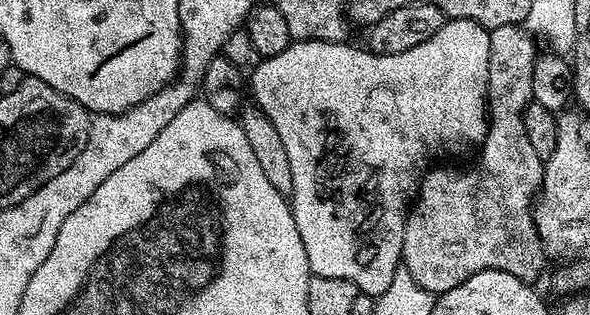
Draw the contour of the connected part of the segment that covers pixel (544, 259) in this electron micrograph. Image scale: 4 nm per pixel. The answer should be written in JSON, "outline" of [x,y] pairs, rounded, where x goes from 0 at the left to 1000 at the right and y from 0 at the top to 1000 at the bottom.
{"outline":[[[876,76],[829,92],[829,108],[831,181],[824,289],[827,390],[824,438],[814,460],[817,498],[812,502],[810,524],[792,546],[768,546],[763,533],[724,543],[714,562],[705,632],[693,663],[685,717],[685,857],[698,870],[705,898],[719,908],[719,921],[737,933],[766,921],[800,883],[800,870],[820,857],[847,857],[883,889],[905,895],[917,870],[919,848],[929,838],[929,816],[919,787],[902,683],[902,651],[919,594],[922,508],[908,489],[908,476],[902,476],[902,451],[895,451],[895,422],[888,413],[888,349],[905,314],[902,222],[908,187],[908,127],[890,86]]]}

